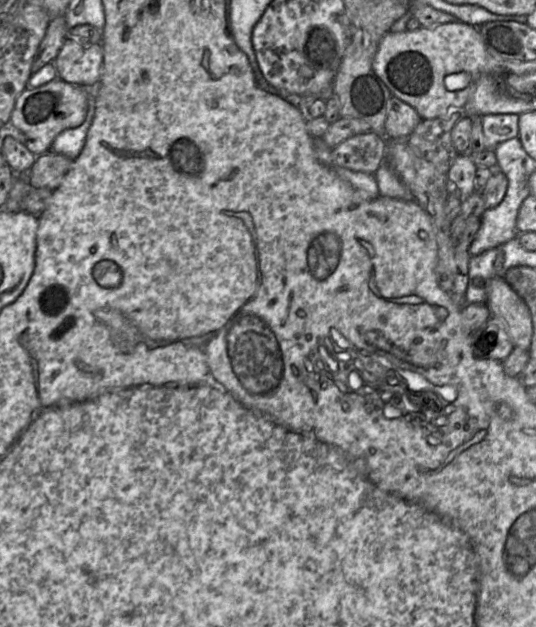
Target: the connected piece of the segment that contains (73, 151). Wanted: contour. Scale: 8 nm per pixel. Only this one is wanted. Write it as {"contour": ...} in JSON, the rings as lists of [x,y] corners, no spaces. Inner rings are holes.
{"contour":[[[86,89],[88,94],[88,110],[84,122],[76,127],[62,131],[54,139],[50,150],[54,153],[64,155],[73,161],[80,154],[86,140],[87,132],[95,114],[95,92]]]}

